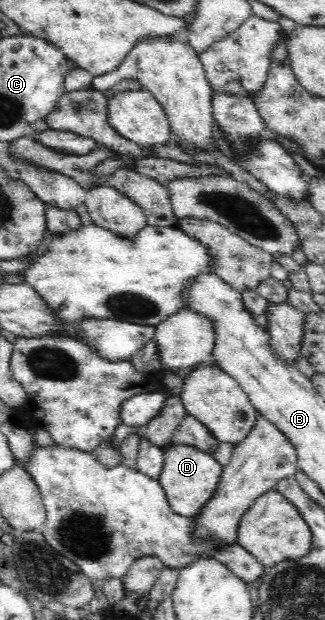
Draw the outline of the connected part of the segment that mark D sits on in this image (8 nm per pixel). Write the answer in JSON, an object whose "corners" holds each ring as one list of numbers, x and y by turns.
{"corners":[[170,440,163,449,164,464,157,479,165,490,171,510,178,513,178,516,195,517,202,505,213,496,223,473,223,466,211,453,194,445]]}

